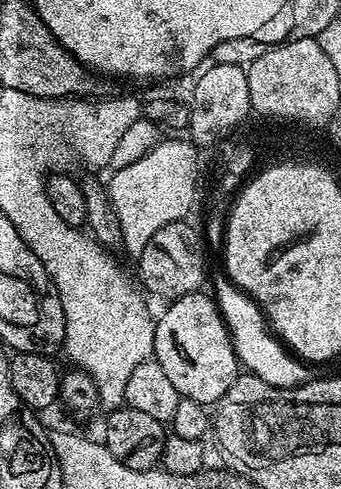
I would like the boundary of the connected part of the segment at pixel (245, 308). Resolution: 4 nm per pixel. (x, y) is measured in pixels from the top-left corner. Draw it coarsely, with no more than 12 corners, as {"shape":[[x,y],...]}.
{"shape":[[227,274],[211,276],[245,372],[275,387],[310,378],[260,306]]}

